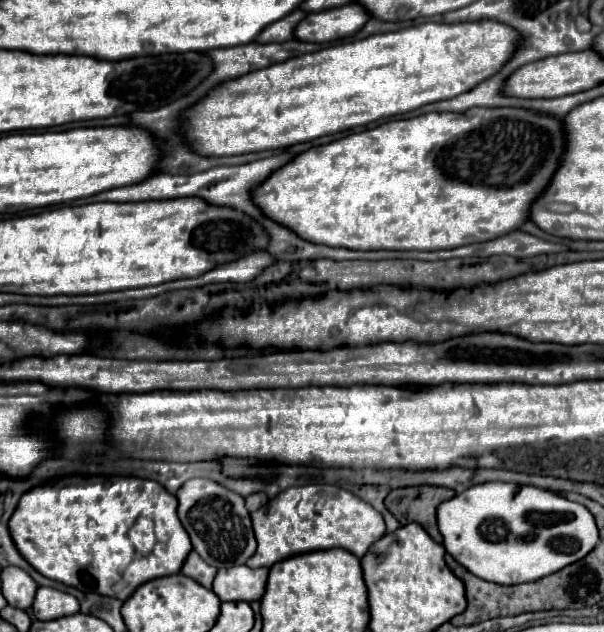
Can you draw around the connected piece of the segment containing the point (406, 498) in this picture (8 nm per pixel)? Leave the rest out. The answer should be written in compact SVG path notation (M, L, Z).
M420 485L420 487L402 487L402 493L392 501L392 513L398 517L402 525L406 523L420 523L426 533L442 543L442 535L436 525L436 507L454 497L454 491L448 487L432 487L432 485Z

